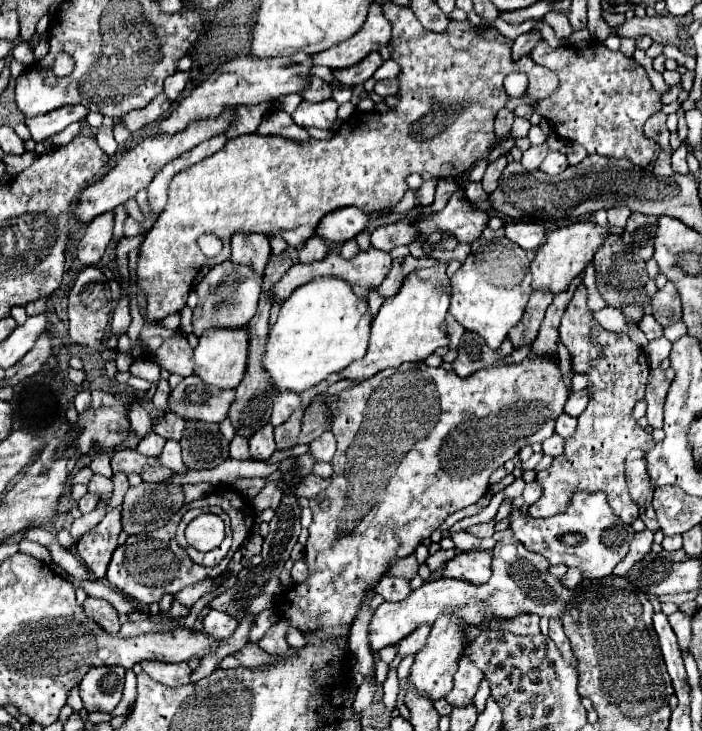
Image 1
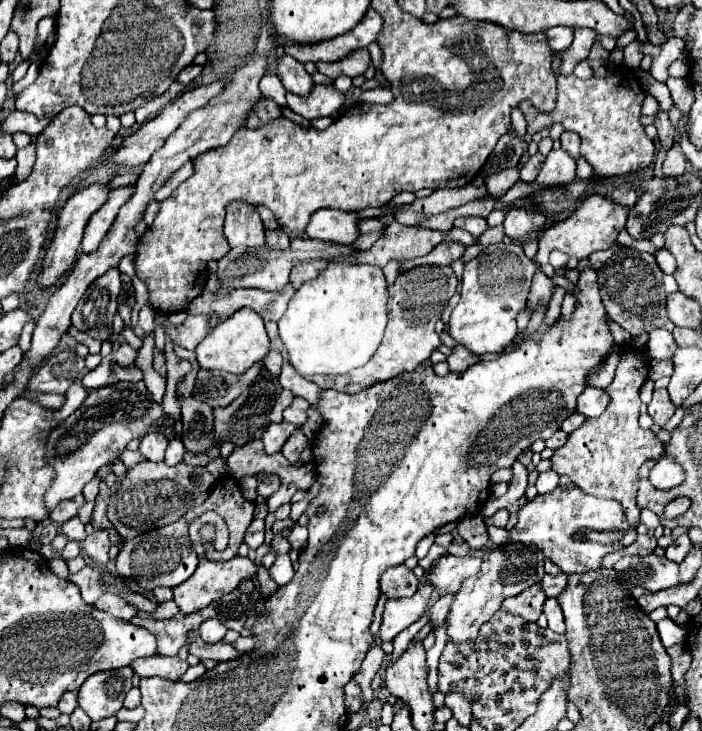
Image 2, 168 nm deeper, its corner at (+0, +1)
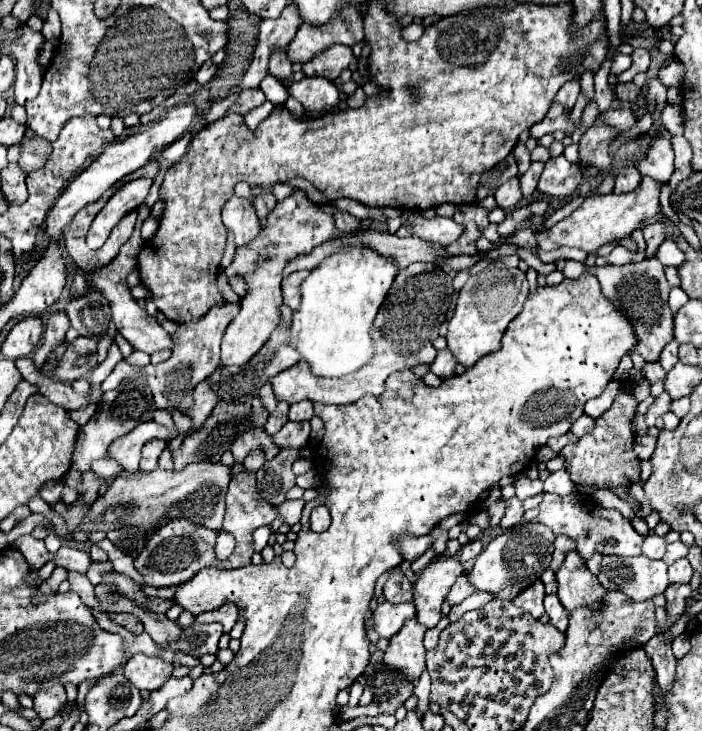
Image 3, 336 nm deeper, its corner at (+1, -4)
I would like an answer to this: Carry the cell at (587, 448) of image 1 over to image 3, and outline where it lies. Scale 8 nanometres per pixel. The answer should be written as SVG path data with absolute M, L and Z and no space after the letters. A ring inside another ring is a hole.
M621 387L621 393L615 397L611 409L595 419L595 429L581 437L577 443L567 445L559 457L565 459L565 471L569 473L571 481L575 485L591 485L591 487L623 487L625 495L621 499L625 503L637 503L637 499L631 495L631 487L641 483L641 459L633 451L633 431L631 421L637 413L637 401L633 399L629 387Z

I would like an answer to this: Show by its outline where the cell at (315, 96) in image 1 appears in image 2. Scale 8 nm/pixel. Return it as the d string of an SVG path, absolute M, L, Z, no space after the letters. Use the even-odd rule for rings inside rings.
M284 54L278 58L278 70L276 70L278 78L282 80L284 88L292 94L298 94L298 96L306 96L310 94L310 88L314 86L310 74L304 70L304 66L294 60L292 56Z

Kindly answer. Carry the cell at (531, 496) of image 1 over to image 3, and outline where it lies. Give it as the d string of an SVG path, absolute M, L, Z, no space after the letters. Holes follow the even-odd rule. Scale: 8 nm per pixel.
M561 469L561 471L551 473L551 475L545 479L545 491L547 491L547 493L555 493L555 495L569 495L569 493L575 491L575 485L573 485L573 481L569 479L567 471Z

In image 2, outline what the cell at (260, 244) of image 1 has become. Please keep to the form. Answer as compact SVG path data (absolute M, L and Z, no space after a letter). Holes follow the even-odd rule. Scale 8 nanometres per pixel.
M230 202L226 206L224 234L228 244L234 246L262 246L264 244L264 226L256 206L248 202Z

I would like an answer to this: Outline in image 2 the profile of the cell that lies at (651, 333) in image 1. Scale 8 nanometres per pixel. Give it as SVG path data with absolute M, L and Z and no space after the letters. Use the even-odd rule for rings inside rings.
M658 328L658 330L650 332L648 344L646 344L646 350L648 350L650 358L654 358L654 360L672 360L676 348L678 346L674 342L672 332L668 332L666 328Z

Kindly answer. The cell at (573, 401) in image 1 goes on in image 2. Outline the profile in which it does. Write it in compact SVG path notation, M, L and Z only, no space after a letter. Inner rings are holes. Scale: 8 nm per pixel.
M588 386L580 396L578 396L578 412L592 418L592 416L600 416L606 406L610 402L610 396L606 394L606 390L600 390L600 388L592 388Z

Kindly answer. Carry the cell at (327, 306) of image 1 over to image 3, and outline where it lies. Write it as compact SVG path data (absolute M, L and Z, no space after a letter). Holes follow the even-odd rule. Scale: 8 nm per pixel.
M363 247L343 249L337 255L327 257L319 267L315 267L307 275L307 279L301 285L301 295L303 295L301 307L293 311L291 345L293 349L297 349L301 359L309 363L311 373L315 373L317 377L345 377L361 369L363 365L371 363L373 353L375 353L375 345L371 339L371 327L395 275L397 275L397 267L389 259Z

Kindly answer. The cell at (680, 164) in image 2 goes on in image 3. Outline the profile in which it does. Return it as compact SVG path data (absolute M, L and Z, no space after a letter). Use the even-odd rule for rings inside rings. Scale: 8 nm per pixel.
M665 137L655 139L651 143L651 147L645 151L645 155L635 165L641 171L641 175L647 175L647 177L653 177L655 181L667 183L675 171L671 141Z

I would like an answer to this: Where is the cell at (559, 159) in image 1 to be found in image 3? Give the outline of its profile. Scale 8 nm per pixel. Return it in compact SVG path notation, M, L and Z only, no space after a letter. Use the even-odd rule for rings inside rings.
M559 155L545 163L539 179L539 191L553 197L567 197L579 187L581 179L581 167Z

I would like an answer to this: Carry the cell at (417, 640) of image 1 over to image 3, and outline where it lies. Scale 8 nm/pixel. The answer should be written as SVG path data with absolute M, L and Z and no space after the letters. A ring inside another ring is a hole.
M461 575L459 579L457 579L457 583L449 589L449 593L447 593L447 597L445 597L445 601L449 603L449 605L459 605L467 595L471 595L475 589L469 585L469 581L467 581L467 575Z

